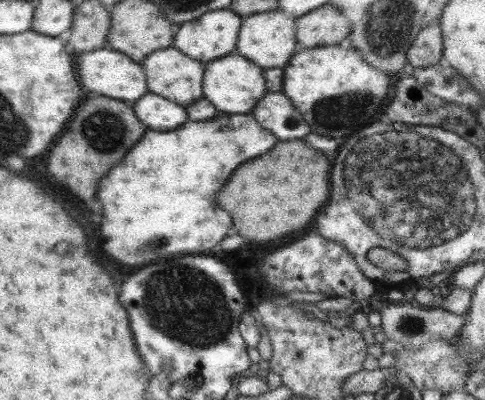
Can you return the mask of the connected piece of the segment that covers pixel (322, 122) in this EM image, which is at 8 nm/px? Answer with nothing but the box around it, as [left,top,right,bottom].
[281,37,390,146]

